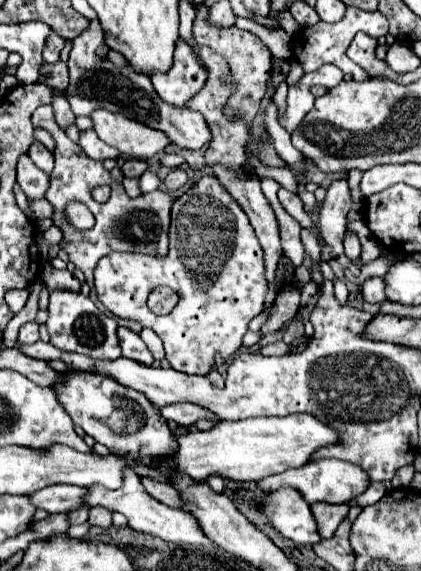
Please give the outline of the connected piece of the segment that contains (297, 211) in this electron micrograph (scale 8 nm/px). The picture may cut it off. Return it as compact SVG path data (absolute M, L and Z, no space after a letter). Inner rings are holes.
M281 189L281 191L279 191L279 201L281 201L283 209L285 209L293 219L297 219L303 227L313 229L313 231L315 231L315 235L317 235L317 227L315 227L315 223L311 221L309 213L305 213L303 203L301 203L301 199L299 199L297 195L293 195L293 193L289 193L289 191Z

